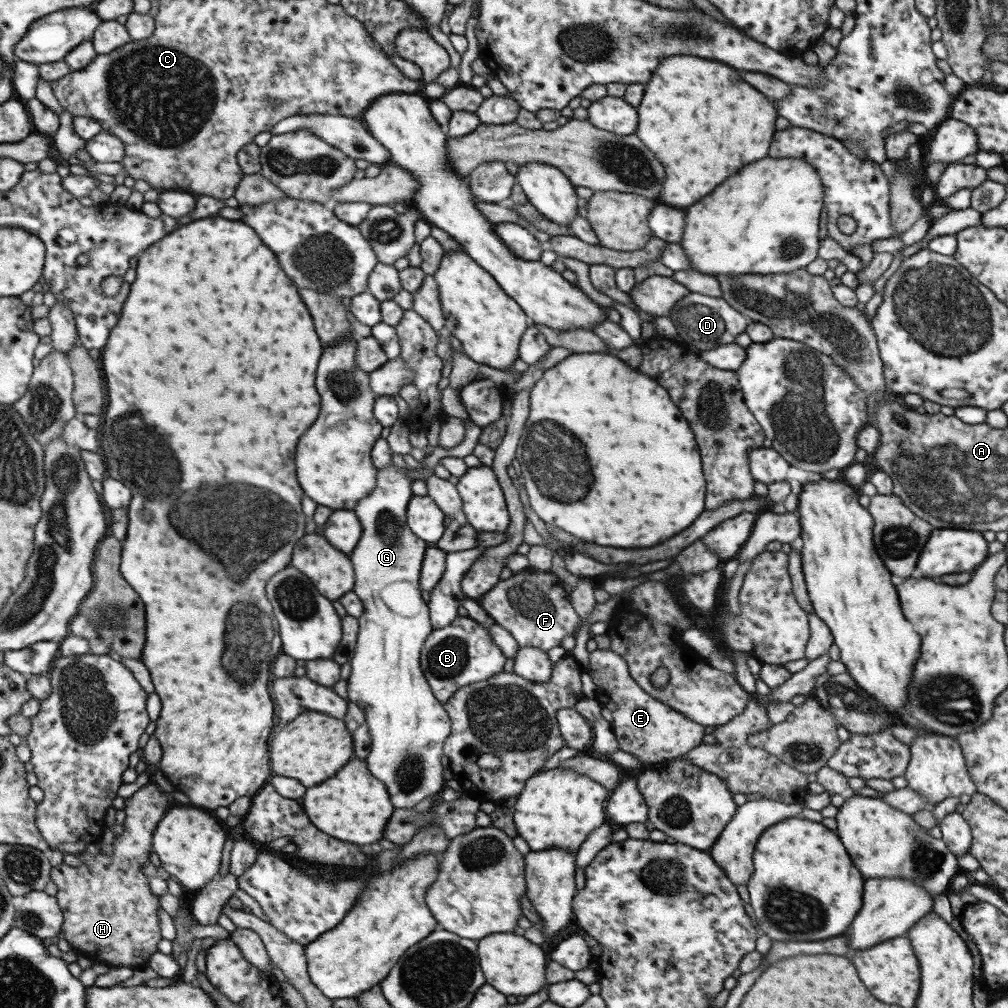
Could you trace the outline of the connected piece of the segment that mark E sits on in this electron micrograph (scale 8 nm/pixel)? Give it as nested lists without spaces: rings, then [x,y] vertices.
[[[597,649],[590,653],[586,672],[596,684],[594,699],[612,714],[611,727],[617,736],[619,748],[633,754],[639,762],[649,766],[672,761],[702,744],[704,727],[650,696],[632,678],[629,664],[616,652]]]

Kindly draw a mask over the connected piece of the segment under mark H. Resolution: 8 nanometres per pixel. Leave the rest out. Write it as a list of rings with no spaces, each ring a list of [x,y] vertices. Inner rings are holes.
[[[152,781],[142,785],[125,799],[126,820],[123,823],[124,832],[115,836],[112,852],[101,852],[92,848],[89,854],[80,857],[80,864],[62,863],[51,868],[51,880],[56,884],[58,904],[63,912],[64,938],[76,952],[87,955],[93,962],[104,963],[110,967],[132,967],[148,965],[151,956],[158,952],[157,944],[162,938],[158,919],[159,900],[150,891],[149,879],[142,873],[142,865],[149,861],[153,852],[153,832],[157,824],[164,818],[164,808],[170,804],[165,791]]]

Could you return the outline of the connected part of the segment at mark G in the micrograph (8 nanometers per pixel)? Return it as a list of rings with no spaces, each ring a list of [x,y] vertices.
[[[393,464],[378,469],[377,485],[353,511],[363,531],[356,548],[349,554],[355,573],[353,592],[364,606],[364,613],[358,617],[359,633],[356,652],[350,660],[351,673],[347,678],[350,702],[364,706],[366,722],[372,738],[372,750],[366,758],[368,770],[384,782],[388,788],[394,808],[412,808],[428,796],[440,795],[446,786],[442,777],[443,746],[451,733],[451,721],[447,711],[432,692],[421,669],[421,651],[424,642],[433,631],[429,617],[429,606],[422,599],[420,572],[425,552],[431,544],[418,538],[408,526],[407,508],[413,497],[412,480],[407,477],[408,467]]]

